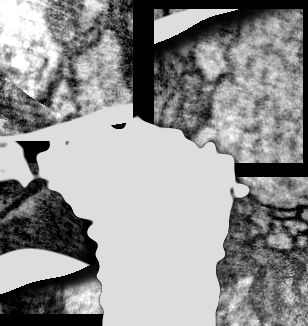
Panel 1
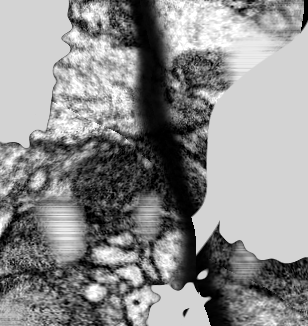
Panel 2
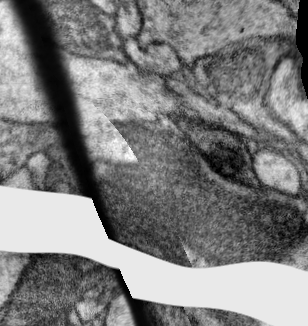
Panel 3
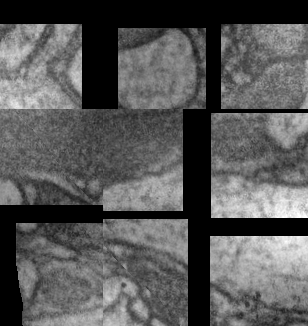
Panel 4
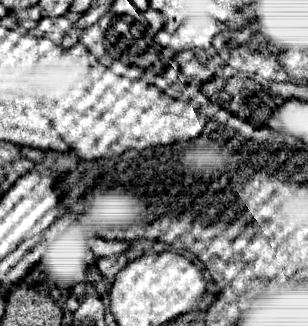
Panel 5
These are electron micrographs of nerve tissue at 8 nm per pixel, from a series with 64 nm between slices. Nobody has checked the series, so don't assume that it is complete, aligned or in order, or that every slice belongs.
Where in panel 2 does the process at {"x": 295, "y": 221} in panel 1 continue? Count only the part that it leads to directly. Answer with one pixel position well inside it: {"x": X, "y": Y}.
{"x": 134, "y": 275}

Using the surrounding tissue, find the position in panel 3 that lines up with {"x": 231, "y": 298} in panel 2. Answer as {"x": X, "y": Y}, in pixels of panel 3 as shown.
{"x": 180, "y": 324}

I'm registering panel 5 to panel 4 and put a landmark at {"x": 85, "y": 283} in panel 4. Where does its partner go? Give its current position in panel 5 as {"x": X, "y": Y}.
{"x": 242, "y": 52}

